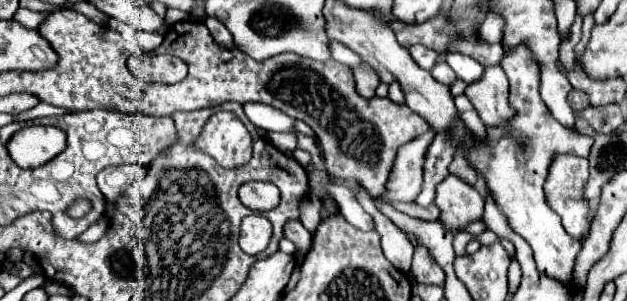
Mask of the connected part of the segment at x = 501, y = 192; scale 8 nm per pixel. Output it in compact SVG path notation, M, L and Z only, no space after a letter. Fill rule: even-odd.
M526 47L506 51L502 69L510 81L510 105L516 109L514 119L510 119L506 127L488 127L488 137L482 145L476 145L472 137L466 135L462 147L468 149L470 163L474 163L476 171L484 177L492 197L508 217L510 227L530 243L538 271L560 283L572 285L572 271L576 265L576 255L582 249L582 241L572 239L564 231L558 215L546 203L542 185L546 181L550 155L554 155L554 151L588 157L594 139L560 125L550 115L538 93L538 65Z

